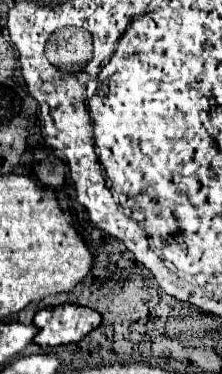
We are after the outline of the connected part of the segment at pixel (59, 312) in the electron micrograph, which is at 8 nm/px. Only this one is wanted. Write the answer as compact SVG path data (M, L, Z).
M60 304L42 308L34 316L34 326L38 326L38 334L34 338L40 346L60 346L70 342L80 342L92 330L102 324L100 312L76 306L76 304Z

